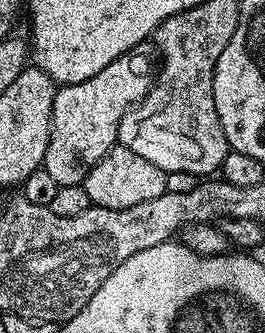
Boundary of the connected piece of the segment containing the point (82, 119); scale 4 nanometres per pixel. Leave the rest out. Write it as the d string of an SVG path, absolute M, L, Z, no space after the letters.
M144 42L133 50L121 54L121 58L109 62L109 66L105 66L105 70L101 70L101 74L93 74L93 78L89 78L85 82L64 84L56 91L53 98L48 148L45 150L42 164L45 170L49 170L53 182L57 182L60 187L82 184L89 174L89 170L93 170L93 166L97 166L97 162L101 162L101 158L105 158L105 154L109 154L109 150L116 147L121 118L125 118L129 109L135 104L140 104L146 98L155 83L156 75L156 49L150 43Z

